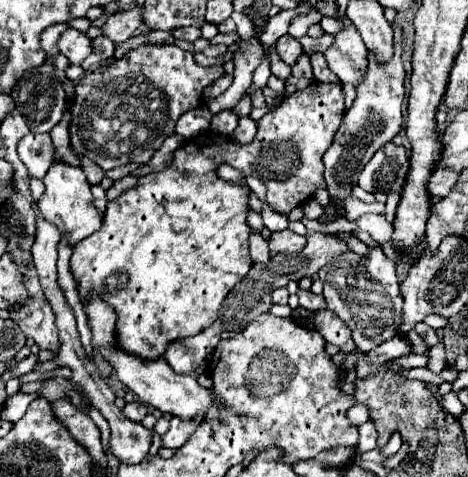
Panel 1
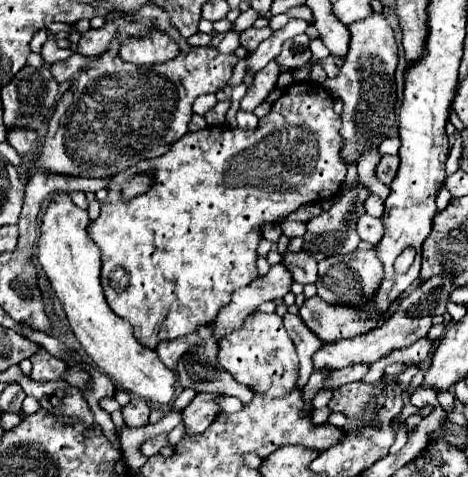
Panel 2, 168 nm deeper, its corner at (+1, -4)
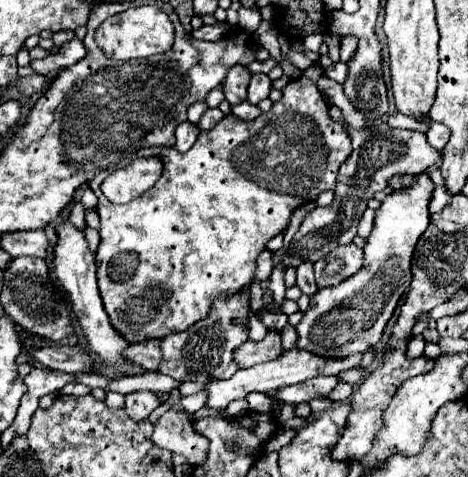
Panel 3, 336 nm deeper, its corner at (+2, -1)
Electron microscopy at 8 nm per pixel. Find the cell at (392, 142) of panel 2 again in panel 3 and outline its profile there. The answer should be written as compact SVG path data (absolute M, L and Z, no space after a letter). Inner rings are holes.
M398 111L390 113L387 123L389 127L392 127L392 129L407 129L412 131L419 131L424 134L426 134L430 128L429 119L427 119L427 121L423 120L418 122L413 117L402 115Z

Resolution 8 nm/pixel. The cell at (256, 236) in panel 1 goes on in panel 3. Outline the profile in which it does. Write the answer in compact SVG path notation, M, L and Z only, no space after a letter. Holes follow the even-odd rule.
M254 283L252 285L252 301L250 301L250 311L256 315L260 311L266 311L266 303L262 299L262 287L260 283Z

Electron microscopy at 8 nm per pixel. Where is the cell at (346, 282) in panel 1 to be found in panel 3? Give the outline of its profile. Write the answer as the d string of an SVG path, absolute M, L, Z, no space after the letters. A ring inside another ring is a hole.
M354 243L346 247L336 247L326 255L326 259L320 259L314 263L316 283L318 287L338 285L350 275L354 275L362 267L362 249Z

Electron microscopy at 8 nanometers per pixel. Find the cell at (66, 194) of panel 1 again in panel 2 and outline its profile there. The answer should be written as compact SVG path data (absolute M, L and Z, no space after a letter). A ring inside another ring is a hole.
M57 192L41 220L41 238L37 242L37 260L51 280L69 318L69 326L93 364L131 396L143 398L153 406L167 406L177 388L177 374L159 362L155 350L141 346L127 320L119 318L101 292L101 252L87 236L89 216L73 204L67 192Z

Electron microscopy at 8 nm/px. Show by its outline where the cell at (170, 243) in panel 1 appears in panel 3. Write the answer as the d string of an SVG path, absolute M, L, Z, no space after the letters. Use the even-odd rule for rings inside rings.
M300 77L300 79L294 79L290 81L284 89L282 89L282 99L276 101L272 105L272 109L268 113L260 113L258 119L254 121L242 121L238 119L236 115L226 115L212 131L206 131L206 133L200 133L196 143L192 145L190 151L186 153L178 153L174 147L148 147L139 149L138 155L140 157L152 157L152 155L160 155L162 157L162 163L164 163L164 171L160 175L160 179L154 183L152 189L148 189L146 193L142 193L140 197L136 197L134 201L130 203L124 203L124 205L114 205L110 203L102 191L100 191L100 185L104 179L110 174L109 170L100 172L100 175L96 175L92 181L90 181L90 189L96 193L98 197L98 217L100 217L100 223L102 223L102 229L100 229L100 247L98 247L98 253L96 253L96 277L98 277L98 287L100 287L100 297L102 297L102 303L104 303L104 309L110 317L110 323L116 327L116 331L120 335L124 335L126 341L130 343L138 343L138 341L146 341L146 339L162 339L170 333L176 333L176 331L186 331L190 325L194 325L196 321L200 319L206 319L208 311L210 311L210 305L212 301L220 295L220 293L236 293L240 291L244 285L248 285L252 281L252 275L256 271L256 257L262 253L262 249L266 249L266 243L276 237L278 233L282 233L286 227L288 227L288 219L290 219L290 213L308 203L308 201L314 201L322 191L326 189L334 189L336 185L336 175L338 175L338 169L340 165L348 159L350 151L352 151L352 145L350 145L350 137L346 133L346 129L340 125L340 123L334 123L330 117L328 117L328 105L324 101L324 97L320 95L318 87L314 81L306 79L306 77ZM152 287L160 287L160 295L142 295L142 293L148 293ZM136 301L140 301L140 323L134 321L132 313L134 313L134 305Z

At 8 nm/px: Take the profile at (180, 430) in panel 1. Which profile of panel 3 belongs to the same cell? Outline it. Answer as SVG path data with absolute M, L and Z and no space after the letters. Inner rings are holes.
M292 349L292 351L286 351L284 355L280 355L278 359L270 361L270 363L254 365L254 367L248 367L248 369L238 369L234 373L234 377L228 379L228 381L214 381L214 383L210 383L206 387L206 391L208 391L208 405L206 407L224 409L230 401L242 399L242 397L246 397L252 391L270 393L270 391L276 391L276 389L282 389L282 387L288 387L288 385L294 385L294 383L302 383L306 379L314 379L318 375L338 375L340 371L356 367L360 361L362 361L362 353L348 355L348 357L342 357L342 359L322 359L322 357L314 355L314 353Z

